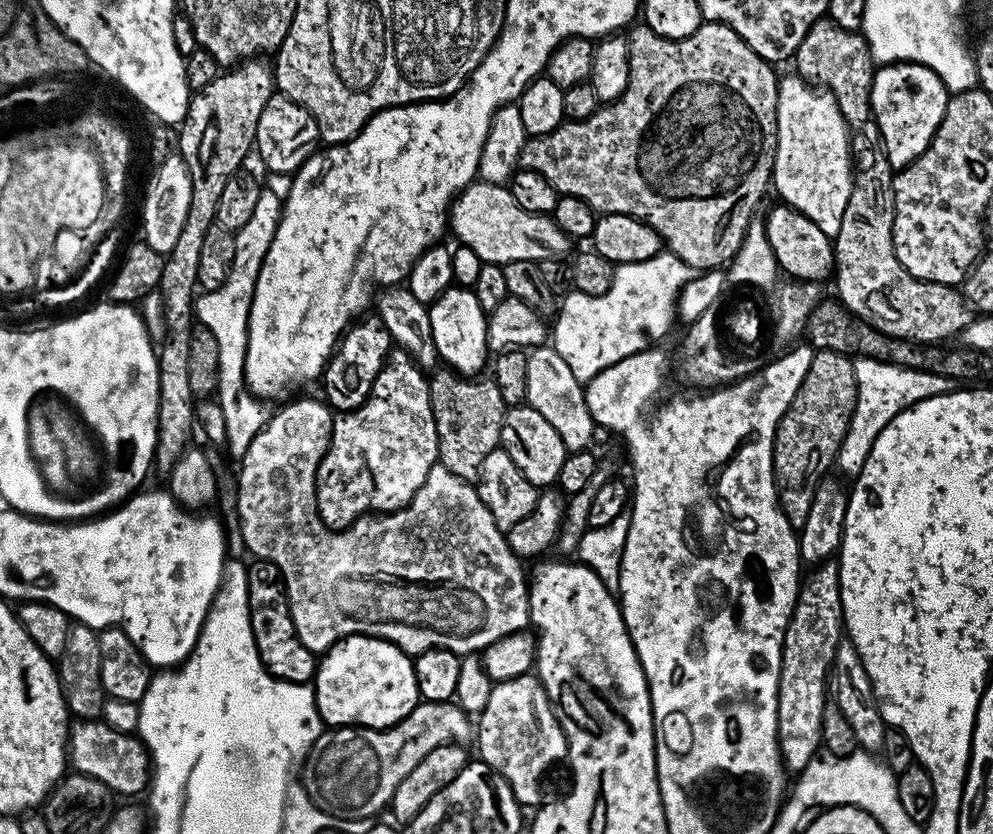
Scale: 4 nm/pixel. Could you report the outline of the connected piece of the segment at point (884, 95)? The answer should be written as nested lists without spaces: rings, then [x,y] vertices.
[[[897,62],[890,64],[890,70],[882,66],[882,74],[872,73],[872,114],[876,122],[879,135],[884,135],[884,148],[887,160],[893,166],[907,166],[928,149],[936,130],[939,128],[944,111],[948,109],[950,93],[942,78],[934,69],[925,64],[911,62]]]

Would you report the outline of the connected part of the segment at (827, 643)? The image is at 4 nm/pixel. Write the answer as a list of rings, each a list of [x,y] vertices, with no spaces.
[[[821,567],[812,580],[805,579],[799,600],[784,631],[784,649],[780,659],[780,693],[778,694],[778,730],[780,759],[783,767],[799,774],[817,755],[821,747],[822,710],[826,703],[824,679],[829,679],[836,647],[842,639],[844,607],[840,601],[840,581],[835,567]]]

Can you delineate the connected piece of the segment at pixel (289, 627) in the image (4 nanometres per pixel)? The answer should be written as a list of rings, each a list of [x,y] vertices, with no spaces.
[[[253,559],[251,563],[247,565],[248,601],[251,604],[253,638],[256,640],[257,652],[264,668],[275,679],[291,684],[315,681],[318,656],[296,638],[296,627],[288,609],[288,597],[285,589],[277,583],[282,576],[280,569],[269,560]]]

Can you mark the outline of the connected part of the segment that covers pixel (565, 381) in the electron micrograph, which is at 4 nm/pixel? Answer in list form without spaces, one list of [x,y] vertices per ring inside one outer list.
[[[536,346],[528,353],[528,368],[523,369],[526,403],[538,410],[538,414],[542,414],[542,418],[546,418],[554,430],[558,430],[569,453],[587,449],[591,445],[594,421],[586,406],[585,385],[574,376],[571,368],[551,346]]]

